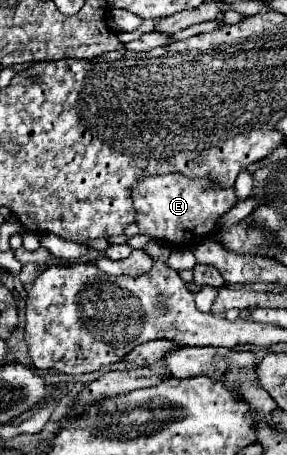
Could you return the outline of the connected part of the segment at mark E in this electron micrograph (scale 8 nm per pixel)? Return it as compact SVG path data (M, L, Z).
M163 174L141 180L133 188L133 200L139 232L169 244L183 246L197 244L199 240L207 238L215 230L217 218L237 202L233 188L213 188L211 180L207 178L191 180L183 174Z

